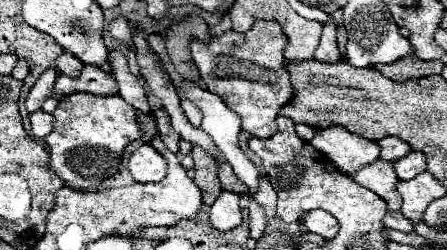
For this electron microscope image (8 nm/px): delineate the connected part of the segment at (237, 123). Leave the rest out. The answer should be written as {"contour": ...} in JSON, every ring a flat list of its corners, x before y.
{"contour":[[181,81,181,83,177,83,175,87,177,87,177,93,179,93,181,99,187,99,187,101,195,103,195,105,201,109,201,113,203,113,201,129,213,137,213,141,215,141,215,145,217,145,217,149,219,149,219,153,221,153,221,159,225,159,225,161,233,167,235,175,237,175,241,181,245,181,245,185,249,187,249,193,253,195,253,191,257,191,259,173,257,173,257,169,253,167,253,163,241,153,241,149,239,149,239,145,237,145,237,137,239,137,239,131,241,131,241,119,239,119,239,115,237,115,235,111,231,111,231,109,223,103,221,97,209,93,207,89,197,87,197,85,191,83,191,81]]}

